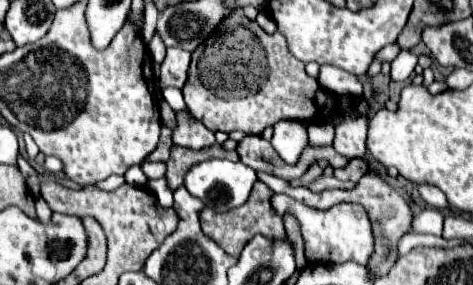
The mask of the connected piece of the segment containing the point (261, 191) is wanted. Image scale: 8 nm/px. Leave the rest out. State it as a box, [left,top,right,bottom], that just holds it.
[200,182,286,256]

